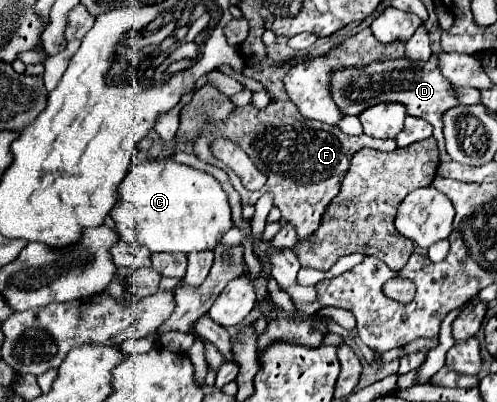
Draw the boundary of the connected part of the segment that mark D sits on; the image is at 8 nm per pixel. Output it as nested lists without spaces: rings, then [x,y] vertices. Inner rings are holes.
[[[433,53],[427,61],[413,61],[413,59],[399,59],[391,63],[371,63],[363,69],[343,69],[335,73],[333,79],[333,99],[339,103],[339,109],[345,115],[359,115],[363,109],[373,107],[379,101],[397,101],[407,107],[407,115],[421,117],[433,125],[433,137],[439,143],[440,162],[451,161],[445,148],[445,138],[441,129],[443,121],[441,115],[459,105],[459,99],[455,97],[453,85],[449,79],[443,79],[443,73],[437,63],[439,55]]]

